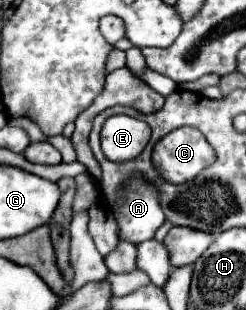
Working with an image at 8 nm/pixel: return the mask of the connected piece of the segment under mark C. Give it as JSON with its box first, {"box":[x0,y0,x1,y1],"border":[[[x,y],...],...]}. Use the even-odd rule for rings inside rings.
{"box":[152,126,214,183],"border":[[[190,126],[180,127],[162,137],[152,153],[154,167],[170,183],[188,183],[214,163],[214,149],[202,133]]]}

